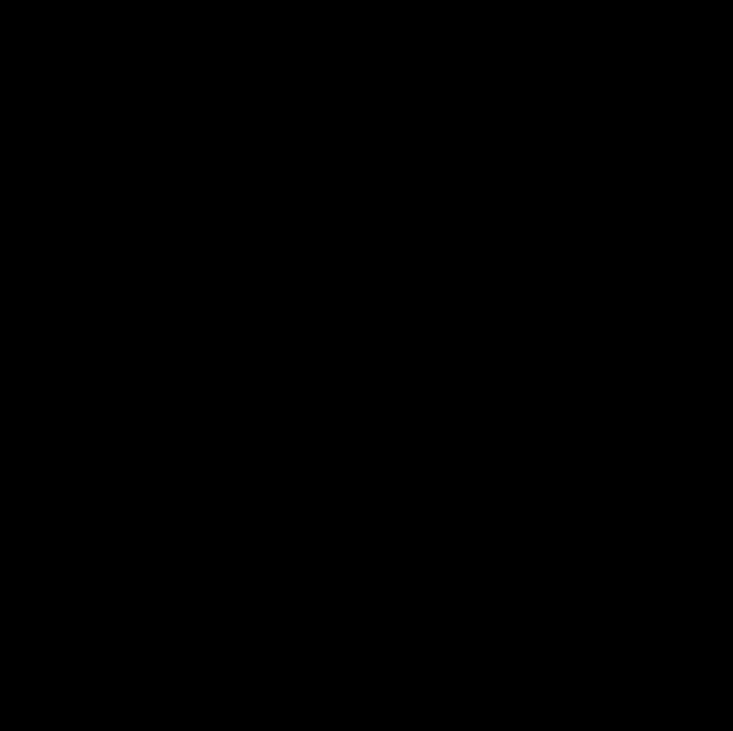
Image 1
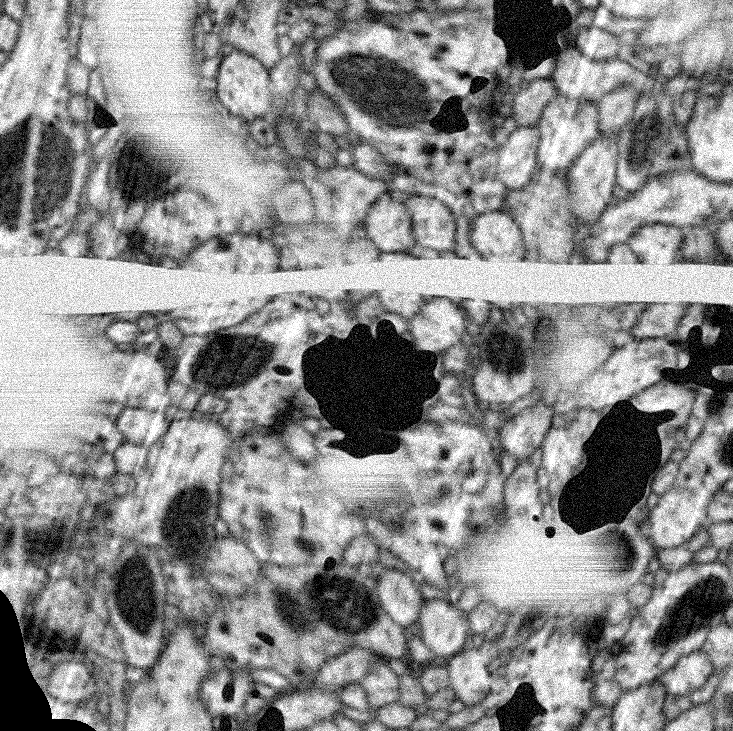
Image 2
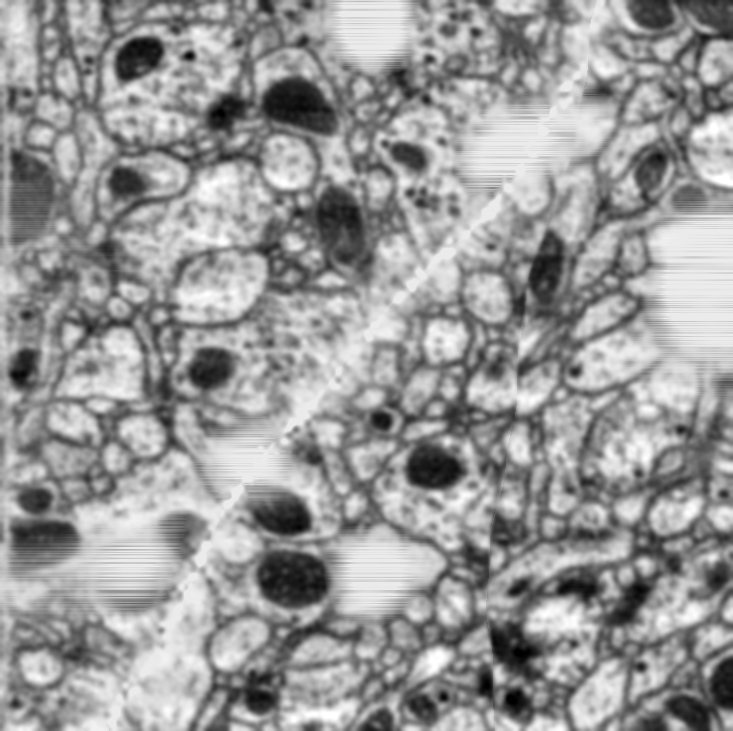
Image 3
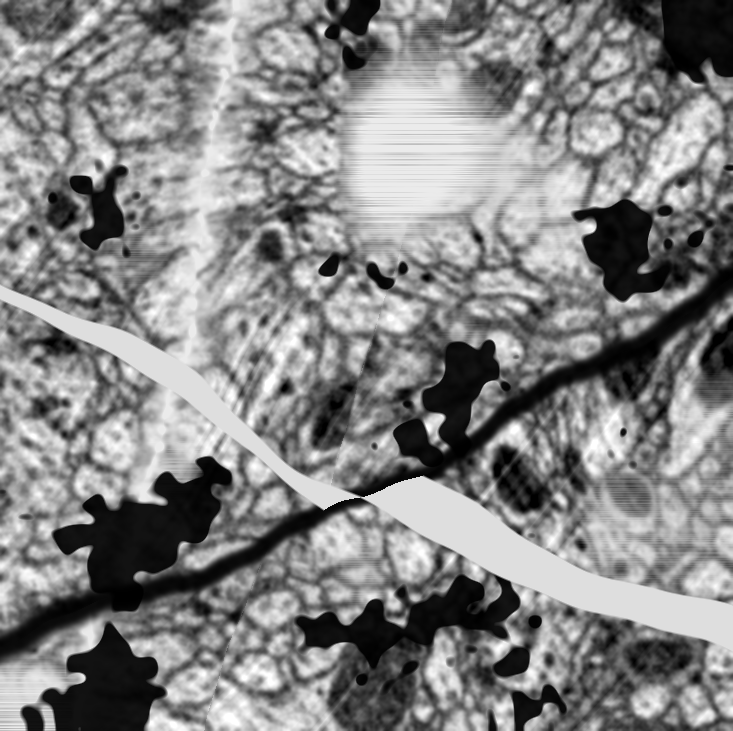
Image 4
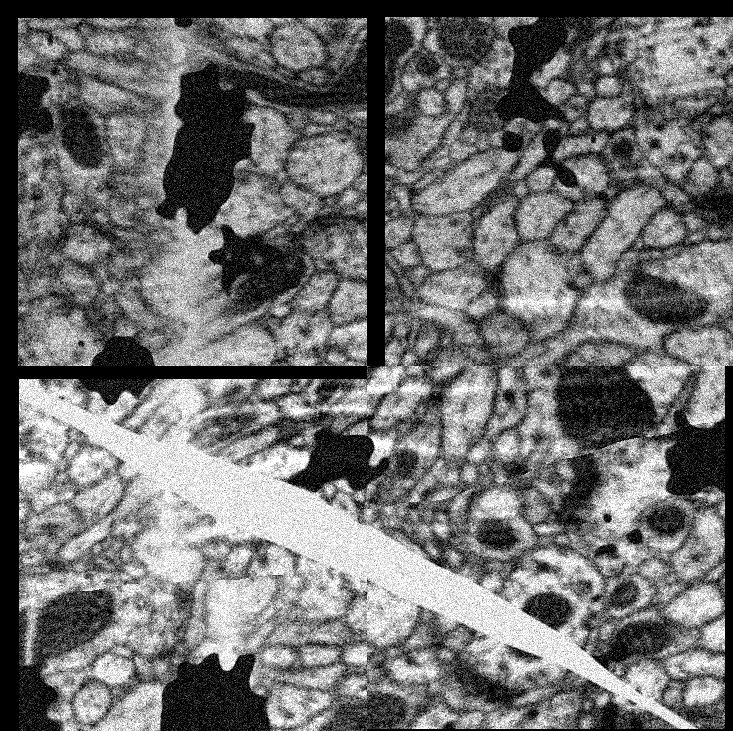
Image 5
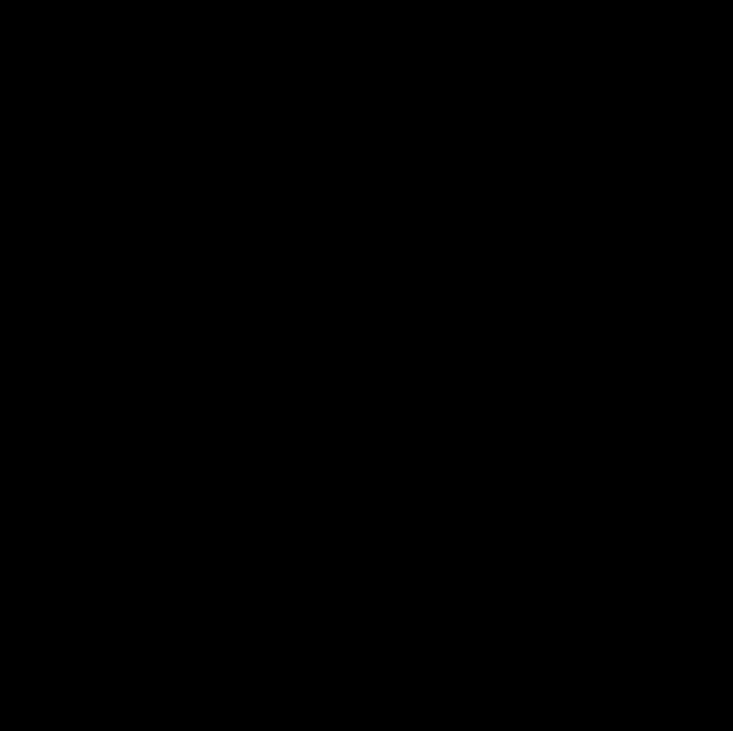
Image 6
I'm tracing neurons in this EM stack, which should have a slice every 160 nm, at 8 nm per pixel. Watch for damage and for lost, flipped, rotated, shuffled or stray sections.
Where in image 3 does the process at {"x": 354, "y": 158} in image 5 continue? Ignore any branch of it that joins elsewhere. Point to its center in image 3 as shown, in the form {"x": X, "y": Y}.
{"x": 290, "y": 163}

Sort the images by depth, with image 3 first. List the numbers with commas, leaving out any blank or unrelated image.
3, 2, 4, 5

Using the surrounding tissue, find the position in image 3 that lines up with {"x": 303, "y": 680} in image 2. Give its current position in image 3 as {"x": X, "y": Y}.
{"x": 296, "y": 630}

